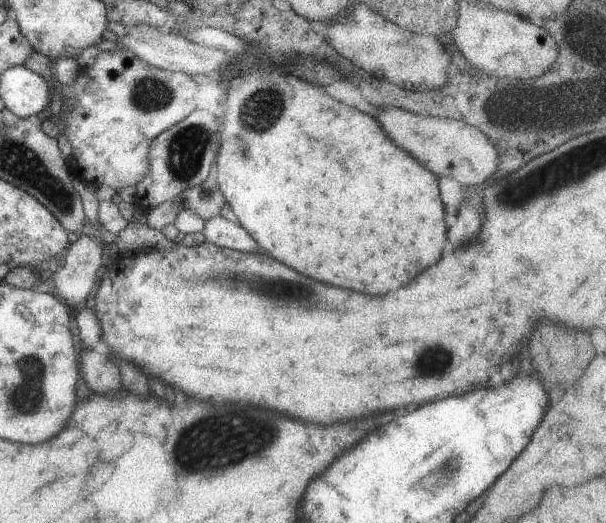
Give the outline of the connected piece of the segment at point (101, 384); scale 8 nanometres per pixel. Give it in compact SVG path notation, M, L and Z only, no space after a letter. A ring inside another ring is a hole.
M99 347L81 350L80 378L90 393L112 394L120 386L120 372L110 357Z

